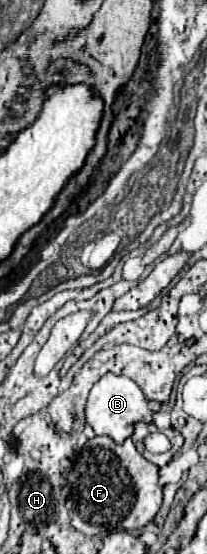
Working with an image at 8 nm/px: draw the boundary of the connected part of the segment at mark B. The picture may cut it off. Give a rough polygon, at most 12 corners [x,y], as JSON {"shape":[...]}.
{"shape":[[107,373],[89,391],[85,419],[115,443],[151,423],[135,381]]}

